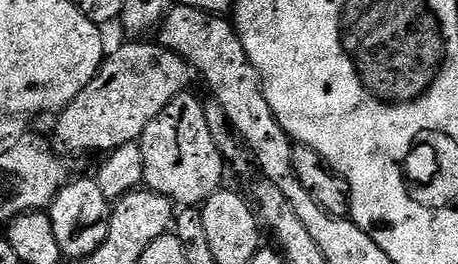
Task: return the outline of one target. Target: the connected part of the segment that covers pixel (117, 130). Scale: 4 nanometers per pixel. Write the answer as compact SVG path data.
M129 40L126 46L121 46L117 51L110 53L101 64L101 71L67 104L65 109L56 115L57 118L57 142L56 145L62 151L70 150L73 154L97 154L100 150L112 152L128 142L137 142L141 133L175 100L180 94L186 93L191 78L191 67L175 52L171 52L166 46L153 40Z

